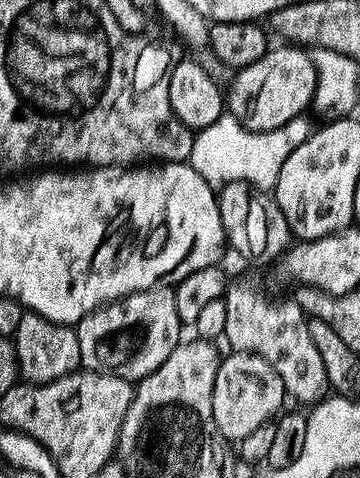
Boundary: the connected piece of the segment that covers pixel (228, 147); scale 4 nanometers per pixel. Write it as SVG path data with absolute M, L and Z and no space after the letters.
M224 112L220 120L216 120L216 124L208 124L208 128L195 133L188 165L200 172L207 184L215 188L224 187L230 182L247 182L258 190L273 191L280 176L280 168L284 168L284 160L288 160L294 148L304 144L304 140L308 140L312 133L312 125L310 126L308 119L306 116L293 118L280 128L256 132L244 128L240 120Z

